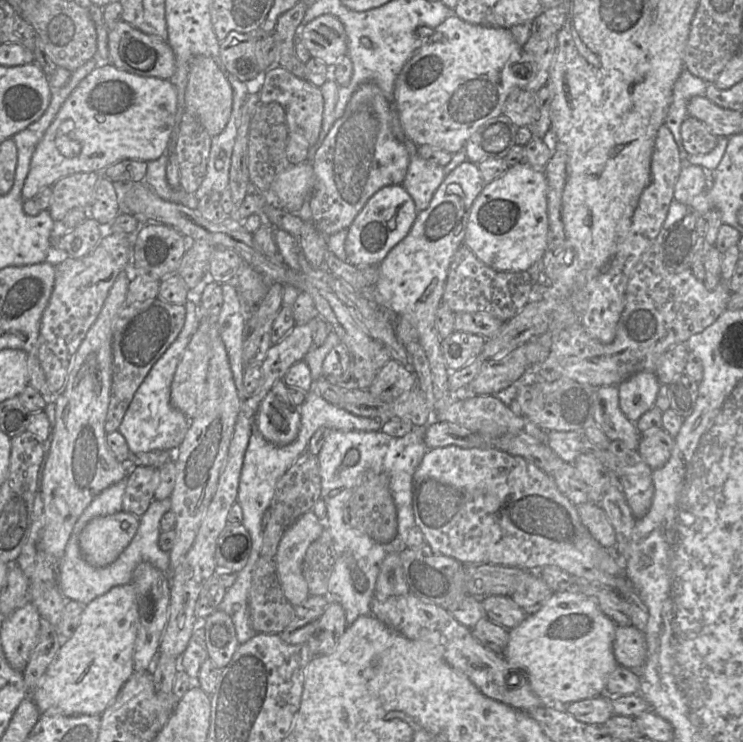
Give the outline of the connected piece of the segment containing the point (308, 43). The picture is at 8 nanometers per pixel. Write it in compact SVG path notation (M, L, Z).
M323 14L304 26L300 24L298 36L311 57L321 60L332 69L348 54L345 28L336 16Z

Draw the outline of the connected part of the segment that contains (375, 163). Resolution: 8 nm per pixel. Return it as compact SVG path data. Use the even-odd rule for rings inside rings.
M364 82L352 94L343 116L337 119L312 162L314 186L310 208L315 227L326 236L349 228L367 201L381 188L402 184L409 166L410 157L406 147L393 135L391 129L391 104L382 90L373 82Z

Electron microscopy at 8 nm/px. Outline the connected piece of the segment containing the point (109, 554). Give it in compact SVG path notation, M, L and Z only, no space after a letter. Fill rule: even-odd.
M125 511L92 519L79 536L84 559L94 567L113 563L130 544L140 518Z

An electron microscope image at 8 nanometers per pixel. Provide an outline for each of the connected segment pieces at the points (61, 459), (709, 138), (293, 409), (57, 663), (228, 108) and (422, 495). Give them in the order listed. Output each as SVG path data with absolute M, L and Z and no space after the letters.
M130 266L117 276L96 321L88 330L71 361L64 388L55 396L55 427L41 487L44 503L44 527L41 533L41 543L42 549L57 560L63 557L74 525L86 507L103 490L127 478L130 470L126 463L119 462L109 449L106 442L105 422L112 385L113 324L118 312L126 305L131 280L132 267Z
M690 115L680 127L681 141L689 155L707 154L718 143L718 137L700 120Z
M278 380L260 404L256 427L263 438L276 446L286 446L298 436L300 406L293 403L284 380Z
M131 583L115 586L87 604L81 614L80 625L73 636L60 646L56 657L39 680L37 687L28 695L35 702L40 714L53 710L66 716L100 716L134 673L133 653L138 625L137 598Z
M196 56L190 65L185 89L185 110L193 115L211 137L226 127L232 112L233 90L225 74L216 62L206 56Z
M455 445L428 449L413 474L413 513L415 526L424 535L426 544L441 555L451 557L462 565L501 565L521 568L526 571L539 571L544 567L557 567L576 581L585 581L606 586L616 593L631 593L633 586L625 575L624 564L611 550L602 547L581 522L577 508L558 489L553 479L533 463L520 456L513 456L496 448L462 448Z

